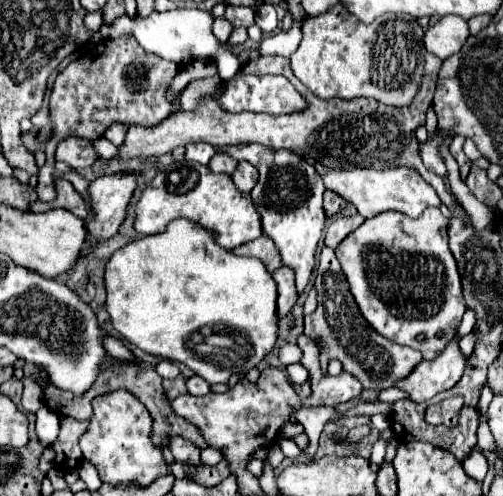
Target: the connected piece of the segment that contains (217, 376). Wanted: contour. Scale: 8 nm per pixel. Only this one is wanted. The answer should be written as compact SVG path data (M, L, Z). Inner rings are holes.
M174 219L164 233L160 235L146 235L142 239L134 239L132 243L128 243L128 247L122 247L120 251L116 251L108 263L108 267L104 267L104 287L106 287L106 311L110 313L112 319L112 327L132 345L140 347L142 351L156 355L156 357L164 357L170 361L180 361L186 367L190 367L196 375L200 375L202 379L206 379L210 385L214 383L226 383L232 375L240 375L244 377L246 371L250 371L252 367L256 367L264 355L274 347L276 339L278 339L278 315L276 315L276 283L272 281L270 273L266 271L264 263L260 263L258 259L252 257L236 257L232 251L222 249L220 245L212 243L214 237L204 229L200 229L196 223L190 223L188 219Z

